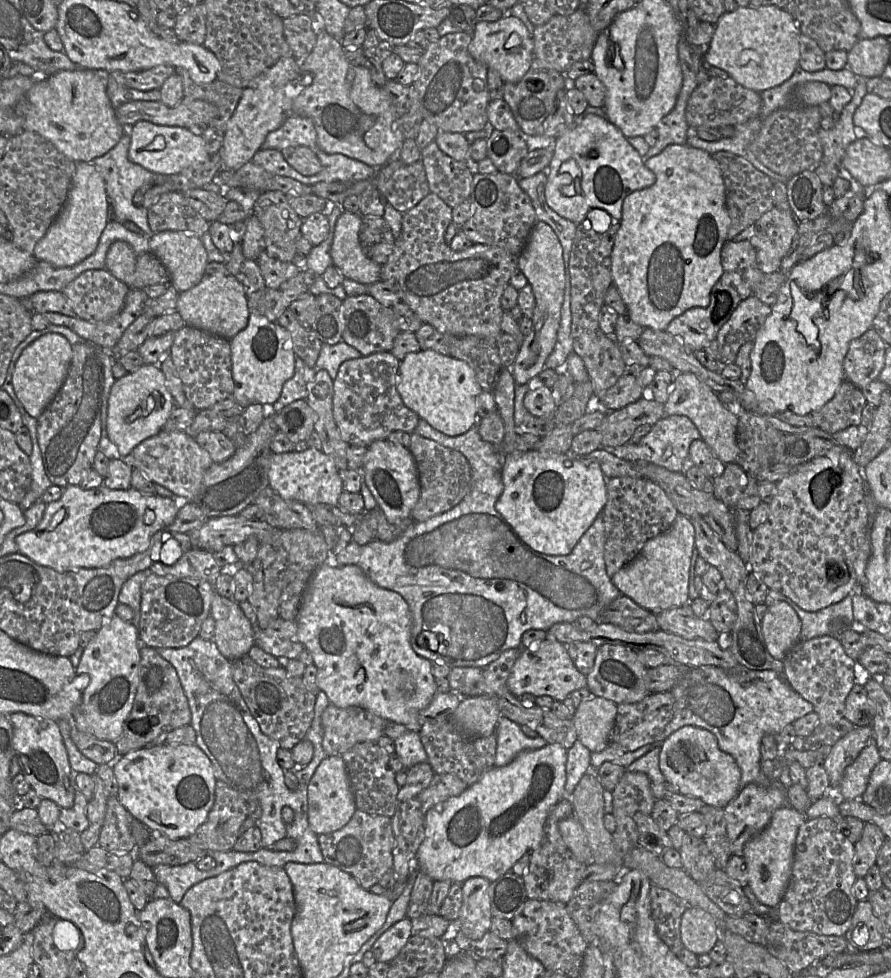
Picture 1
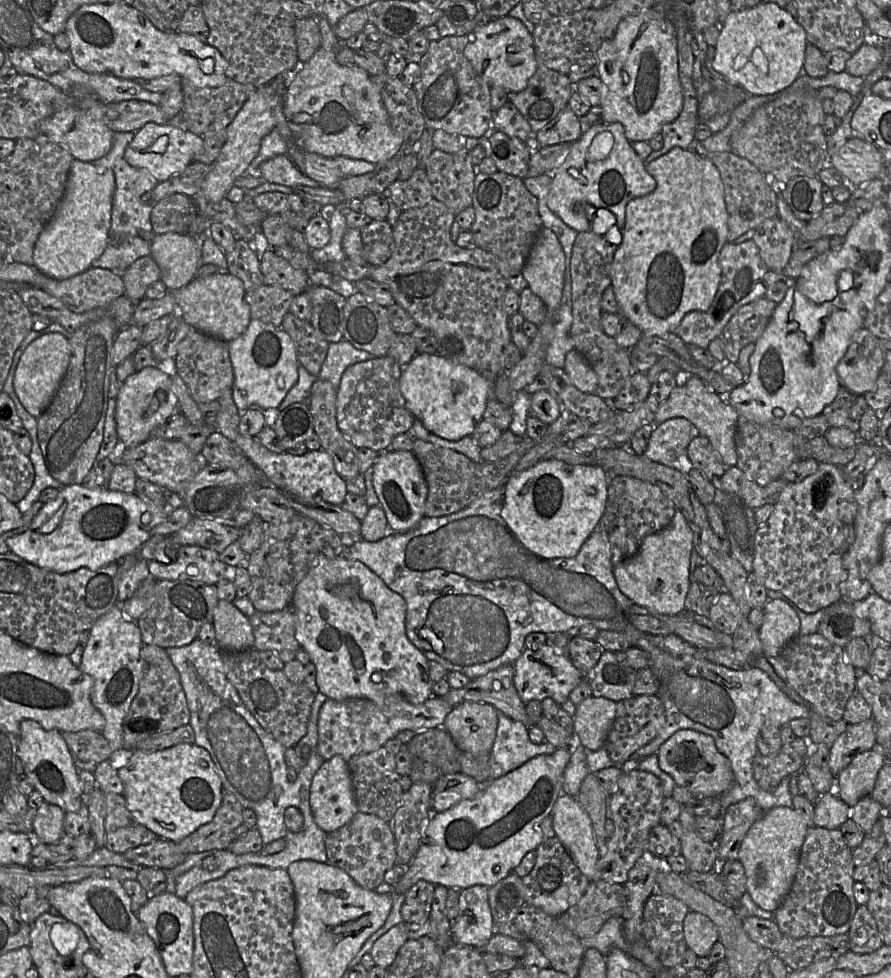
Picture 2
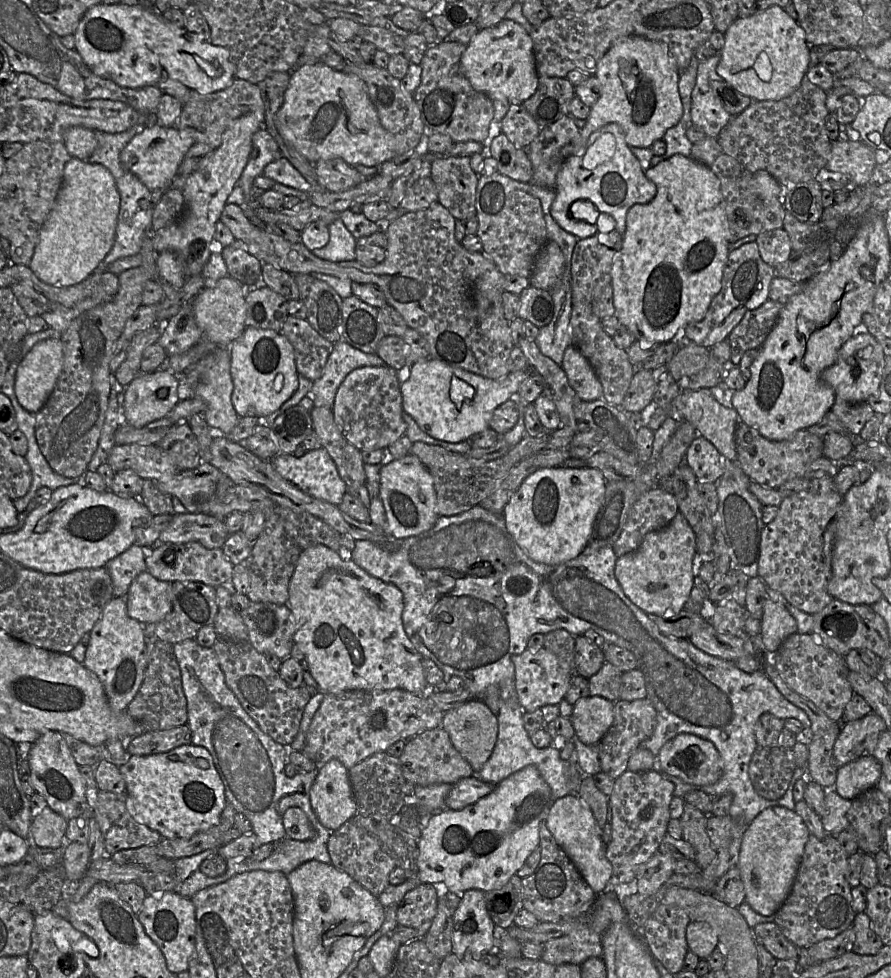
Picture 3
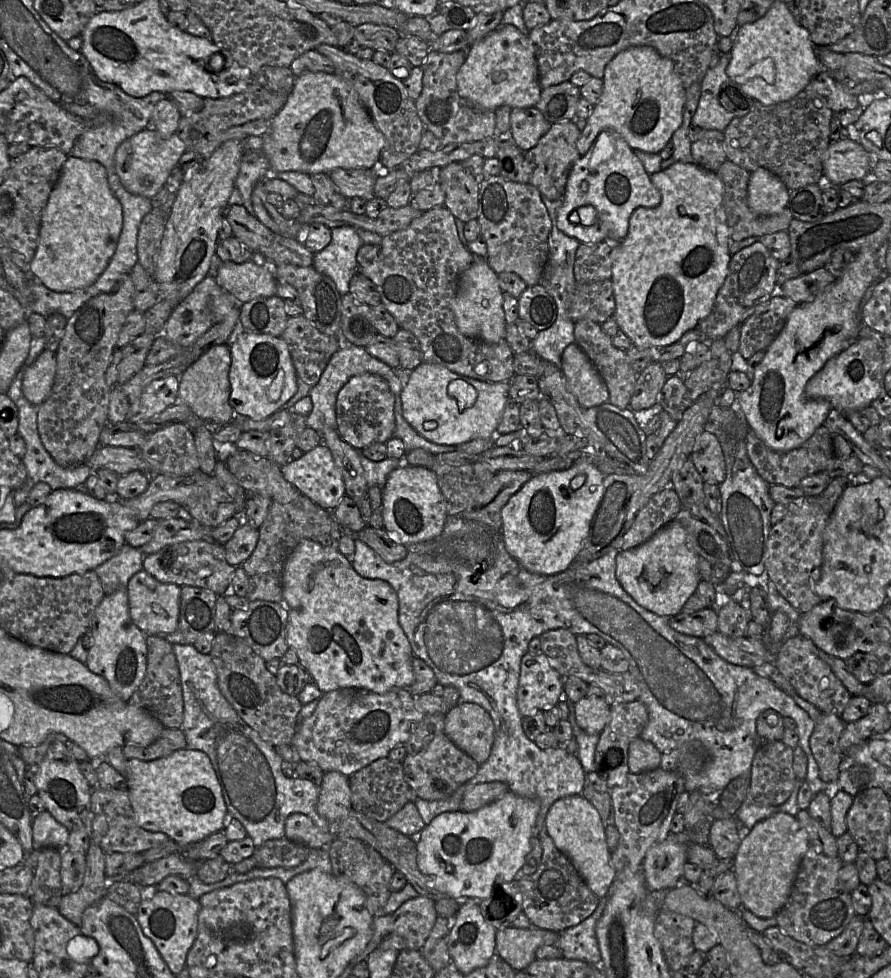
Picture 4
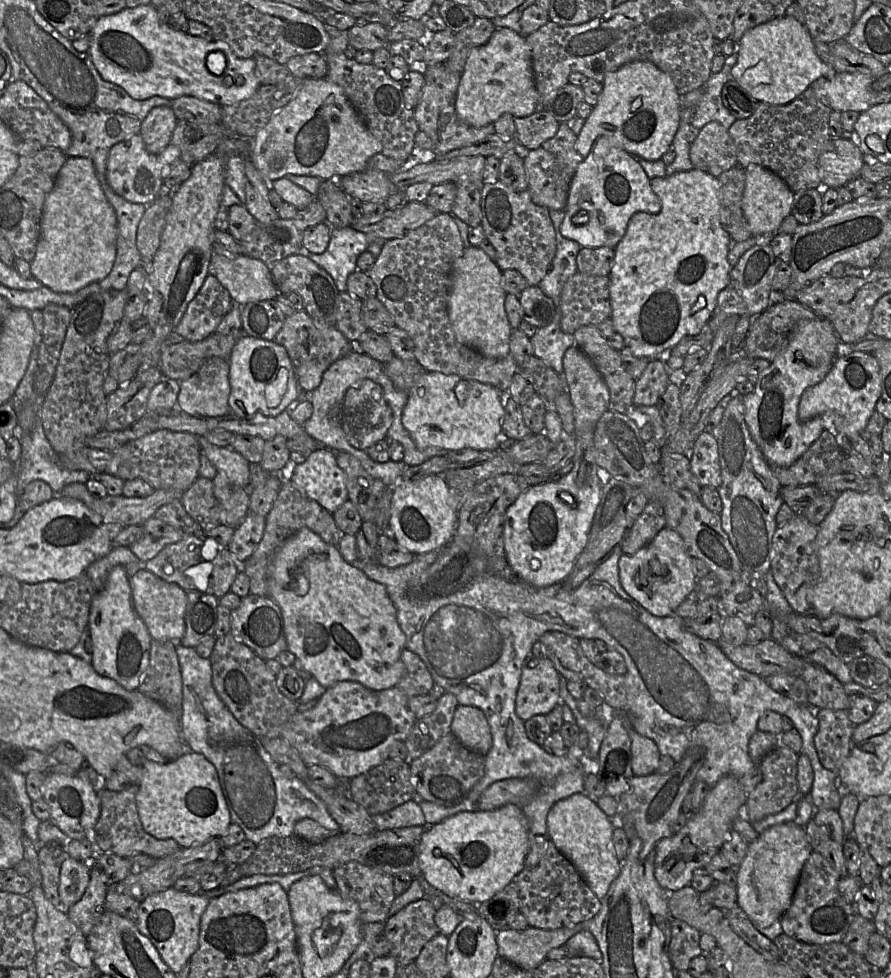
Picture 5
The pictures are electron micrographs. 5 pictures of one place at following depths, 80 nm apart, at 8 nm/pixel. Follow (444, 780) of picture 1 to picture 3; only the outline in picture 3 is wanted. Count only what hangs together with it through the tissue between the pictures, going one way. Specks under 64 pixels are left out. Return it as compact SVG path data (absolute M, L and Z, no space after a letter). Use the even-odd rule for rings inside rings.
M475 775L463 778L452 786L445 799L445 807L449 810L461 810L487 796L495 786L483 782Z

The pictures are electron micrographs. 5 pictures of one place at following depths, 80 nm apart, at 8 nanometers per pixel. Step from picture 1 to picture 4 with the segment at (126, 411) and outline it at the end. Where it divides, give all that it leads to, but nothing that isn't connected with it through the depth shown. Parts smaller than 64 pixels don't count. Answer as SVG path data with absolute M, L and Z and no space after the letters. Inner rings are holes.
M169 376L151 382L142 392L138 413L131 418L129 423L145 421L176 403L180 378Z

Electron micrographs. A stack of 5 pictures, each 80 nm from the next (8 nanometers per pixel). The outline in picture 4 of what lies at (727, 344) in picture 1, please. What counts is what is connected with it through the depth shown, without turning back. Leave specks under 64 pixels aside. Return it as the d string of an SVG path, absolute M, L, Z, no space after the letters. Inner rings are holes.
M778 290L767 302L757 306L753 313L740 325L740 340L738 352L748 360L756 352L763 351L771 345L785 326L790 312L798 304L790 298L782 296Z

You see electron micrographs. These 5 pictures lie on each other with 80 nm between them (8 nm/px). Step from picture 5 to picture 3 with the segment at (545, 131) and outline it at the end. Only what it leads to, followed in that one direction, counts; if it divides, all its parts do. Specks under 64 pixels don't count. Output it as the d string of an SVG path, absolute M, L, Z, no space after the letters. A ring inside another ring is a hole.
M511 104L500 125L502 133L518 148L529 147L541 131L522 104Z

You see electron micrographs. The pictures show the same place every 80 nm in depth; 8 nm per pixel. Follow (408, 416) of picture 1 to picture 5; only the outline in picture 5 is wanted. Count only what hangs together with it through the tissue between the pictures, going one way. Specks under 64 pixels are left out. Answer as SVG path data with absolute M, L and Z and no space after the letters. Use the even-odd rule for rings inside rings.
M362 379L346 391L342 404L342 429L353 447L365 451L384 440L392 423L393 412L379 384L370 379Z

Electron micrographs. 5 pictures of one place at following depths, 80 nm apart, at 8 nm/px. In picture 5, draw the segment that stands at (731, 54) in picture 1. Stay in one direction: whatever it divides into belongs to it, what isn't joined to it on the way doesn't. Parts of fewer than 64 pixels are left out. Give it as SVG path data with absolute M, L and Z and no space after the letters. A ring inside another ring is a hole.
M789 15L775 16L744 33L739 43L738 59L731 70L734 80L755 100L771 105L785 105L799 97L816 79L833 79L837 73L815 53L807 28Z

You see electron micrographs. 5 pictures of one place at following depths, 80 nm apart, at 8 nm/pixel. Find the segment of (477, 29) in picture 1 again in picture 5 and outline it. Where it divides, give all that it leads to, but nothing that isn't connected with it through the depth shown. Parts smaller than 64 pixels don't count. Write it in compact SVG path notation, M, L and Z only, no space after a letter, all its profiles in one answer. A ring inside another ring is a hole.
M496 28L487 43L470 50L456 95L455 108L461 122L480 128L505 113L519 118L539 111L531 50L525 38L510 28Z

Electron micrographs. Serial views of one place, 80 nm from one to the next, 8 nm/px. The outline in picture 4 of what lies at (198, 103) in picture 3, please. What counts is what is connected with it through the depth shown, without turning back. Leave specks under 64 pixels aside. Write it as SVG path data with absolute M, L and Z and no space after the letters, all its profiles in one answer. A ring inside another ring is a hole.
M253 82L242 93L227 98L204 98L204 106L199 112L181 117L176 134L186 145L187 151L209 157L230 139L243 140L248 136L262 136L287 102L288 96L289 93L270 91Z

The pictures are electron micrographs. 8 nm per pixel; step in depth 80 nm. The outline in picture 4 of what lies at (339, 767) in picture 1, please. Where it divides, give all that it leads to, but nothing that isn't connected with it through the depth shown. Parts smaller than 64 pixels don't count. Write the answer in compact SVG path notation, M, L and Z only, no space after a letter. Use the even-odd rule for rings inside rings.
M338 771L325 772L316 805L319 815L333 824L350 809L352 803L349 777Z

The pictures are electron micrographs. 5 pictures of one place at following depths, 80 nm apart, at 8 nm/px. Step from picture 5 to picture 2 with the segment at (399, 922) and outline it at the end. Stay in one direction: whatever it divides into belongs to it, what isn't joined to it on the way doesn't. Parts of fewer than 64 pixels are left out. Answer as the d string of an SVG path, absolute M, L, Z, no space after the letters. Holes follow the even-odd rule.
M420 880L406 894L401 914L404 923L422 923L430 920L435 884Z

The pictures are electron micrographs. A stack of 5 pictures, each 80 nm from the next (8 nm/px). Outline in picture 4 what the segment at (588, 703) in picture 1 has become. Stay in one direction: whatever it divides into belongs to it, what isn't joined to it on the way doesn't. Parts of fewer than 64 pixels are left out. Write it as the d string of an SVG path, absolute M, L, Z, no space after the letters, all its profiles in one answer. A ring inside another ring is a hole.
M585 696L574 704L576 723L586 734L600 735L610 721L610 709L604 698Z

